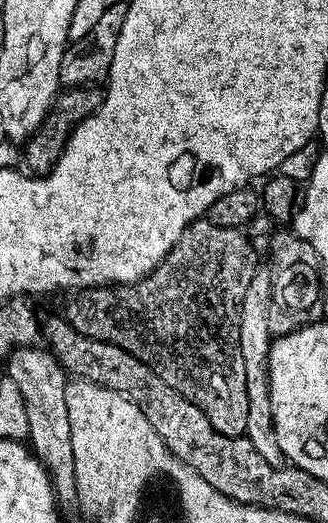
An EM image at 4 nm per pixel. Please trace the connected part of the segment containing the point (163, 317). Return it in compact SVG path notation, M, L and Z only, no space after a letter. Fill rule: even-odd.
M206 217L196 219L186 226L186 231L178 238L178 244L167 253L164 263L159 264L157 269L150 272L146 278L123 286L118 290L115 290L113 286L87 287L79 290L73 296L75 299L67 305L66 311L64 310L64 318L70 322L72 329L76 329L76 333L84 333L84 337L92 337L116 345L120 349L132 353L140 361L144 361L164 382L172 385L172 389L176 389L176 393L180 393L185 399L192 401L192 405L199 407L208 417L210 424L220 433L245 436L246 426L248 425L248 389L244 377L244 357L240 353L238 313L244 293L252 281L254 272L259 270L260 263L258 263L258 255L254 252L253 245L241 235L242 233L237 227L221 227L220 224L214 224Z

